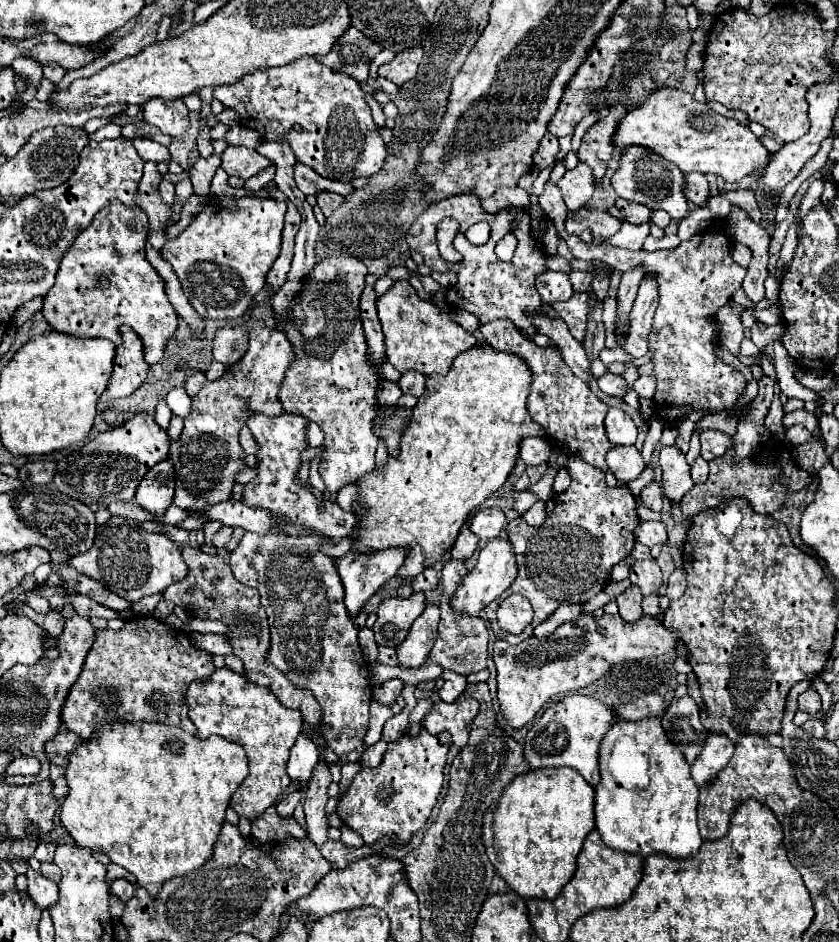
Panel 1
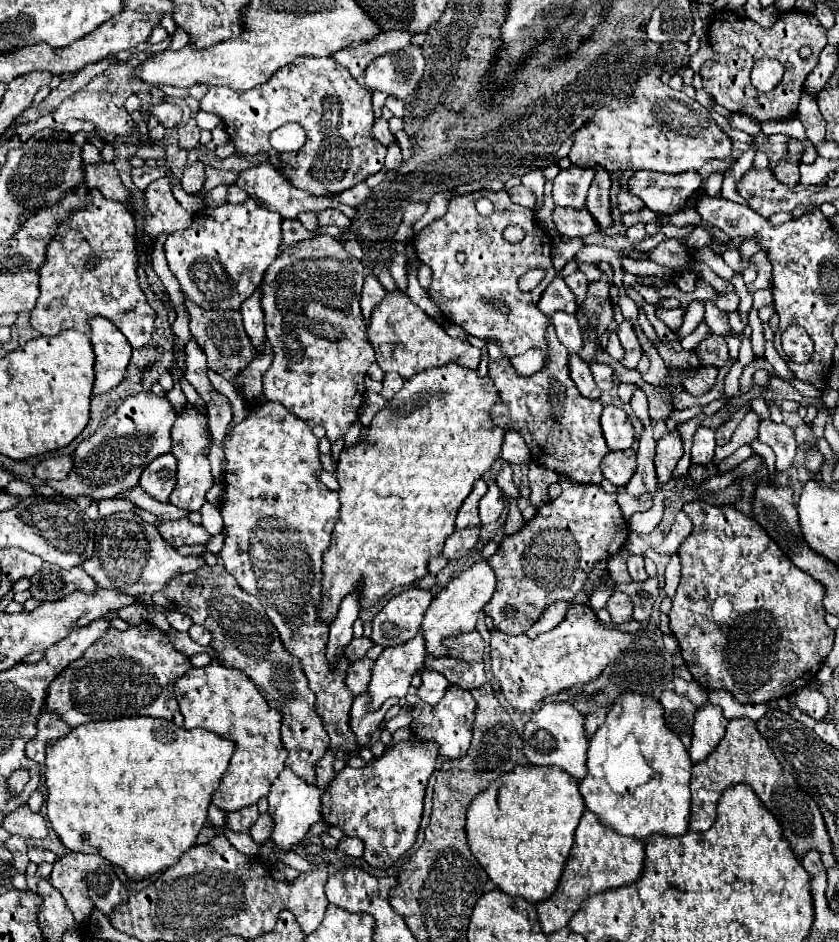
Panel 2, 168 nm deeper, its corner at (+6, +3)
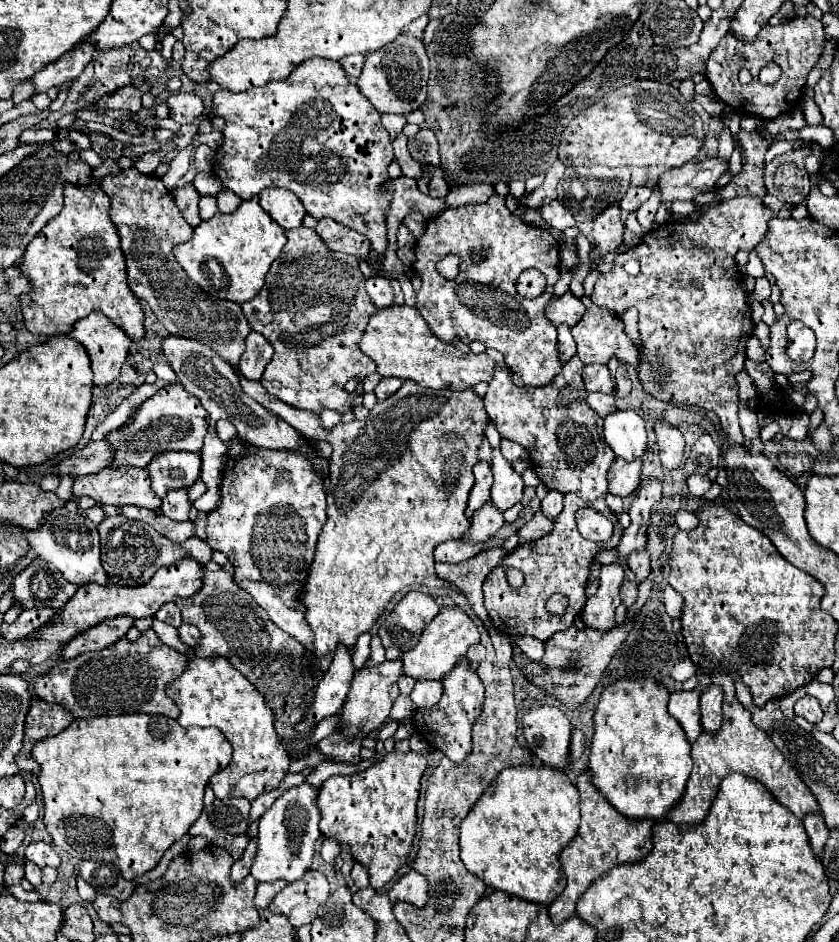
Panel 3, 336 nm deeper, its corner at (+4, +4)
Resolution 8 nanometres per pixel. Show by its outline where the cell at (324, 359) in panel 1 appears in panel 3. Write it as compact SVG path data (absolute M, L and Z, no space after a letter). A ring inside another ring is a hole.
M297 227L287 231L287 243L281 255L271 265L263 289L251 299L241 305L243 315L253 331L265 335L265 339L273 345L275 353L273 359L267 363L263 373L263 387L269 395L293 405L297 409L307 409L313 413L321 413L323 409L335 409L339 413L347 413L347 393L343 391L345 383L355 375L365 377L367 373L375 371L375 363L359 349L359 339L369 323L369 317L377 313L375 303L365 291L365 277L359 269L359 261L353 255L335 253L323 245L317 237L315 229Z

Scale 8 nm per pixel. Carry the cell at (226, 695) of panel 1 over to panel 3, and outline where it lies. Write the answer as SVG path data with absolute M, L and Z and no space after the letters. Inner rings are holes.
M193 657L187 669L167 685L167 695L179 707L179 725L213 725L217 727L233 747L231 763L209 779L217 799L245 797L253 801L257 795L277 789L289 769L289 755L279 743L273 727L273 711L263 701L263 695L237 671L225 657L219 659L199 659Z

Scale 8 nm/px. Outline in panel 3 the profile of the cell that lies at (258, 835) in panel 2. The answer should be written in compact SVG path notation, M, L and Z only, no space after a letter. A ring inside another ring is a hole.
M251 839L247 849L245 849L245 853L243 853L243 857L239 861L235 861L233 867L231 867L231 881L233 883L239 883L239 881L243 881L249 875L255 851L257 851L257 839Z

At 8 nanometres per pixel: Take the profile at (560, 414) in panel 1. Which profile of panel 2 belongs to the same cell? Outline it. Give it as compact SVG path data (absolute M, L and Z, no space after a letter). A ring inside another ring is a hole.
M547 318L547 362L537 374L521 376L513 368L511 358L505 358L505 354L501 354L501 346L495 346L497 342L485 342L489 350L489 376L493 378L503 402L501 406L493 406L491 418L499 428L517 430L523 434L531 450L533 462L547 466L559 474L567 474L575 482L599 484L603 480L599 464L609 452L599 424L603 404L599 400L585 398L569 378L569 352L559 342L553 330L553 318Z

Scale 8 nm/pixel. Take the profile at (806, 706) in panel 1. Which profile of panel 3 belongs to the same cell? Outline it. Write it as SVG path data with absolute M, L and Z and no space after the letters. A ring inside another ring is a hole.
M801 697L797 703L795 703L795 713L803 719L807 719L809 723L819 723L823 719L823 711L821 711L821 705L815 697Z

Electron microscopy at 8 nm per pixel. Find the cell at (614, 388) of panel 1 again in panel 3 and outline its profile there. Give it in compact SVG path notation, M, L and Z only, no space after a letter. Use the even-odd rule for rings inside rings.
M587 365L583 369L583 381L585 381L587 391L613 393L613 389L615 389L607 365Z

